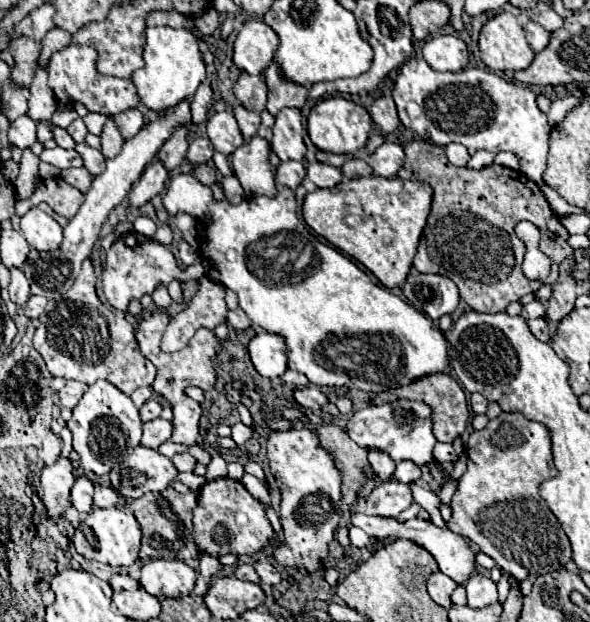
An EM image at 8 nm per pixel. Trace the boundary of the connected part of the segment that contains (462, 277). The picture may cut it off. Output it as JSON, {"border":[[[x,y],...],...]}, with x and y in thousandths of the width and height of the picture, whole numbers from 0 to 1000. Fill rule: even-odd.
{"border":[[[717,223],[693,227],[683,240],[683,268],[697,275],[697,288],[720,291],[734,304],[731,346],[700,420],[710,439],[761,445],[778,461],[781,481],[812,503],[856,500],[863,487],[907,471],[920,455],[941,455],[944,429],[958,413],[971,410],[971,397],[961,391],[964,371],[934,339],[907,291],[893,288],[883,275],[839,262],[815,272],[771,268],[758,259],[751,236]],[[880,355],[900,355],[917,371],[914,400],[934,416],[934,439],[924,452],[897,452],[883,439],[890,391],[873,375]],[[934,371],[947,378],[947,387],[931,384]]]}

